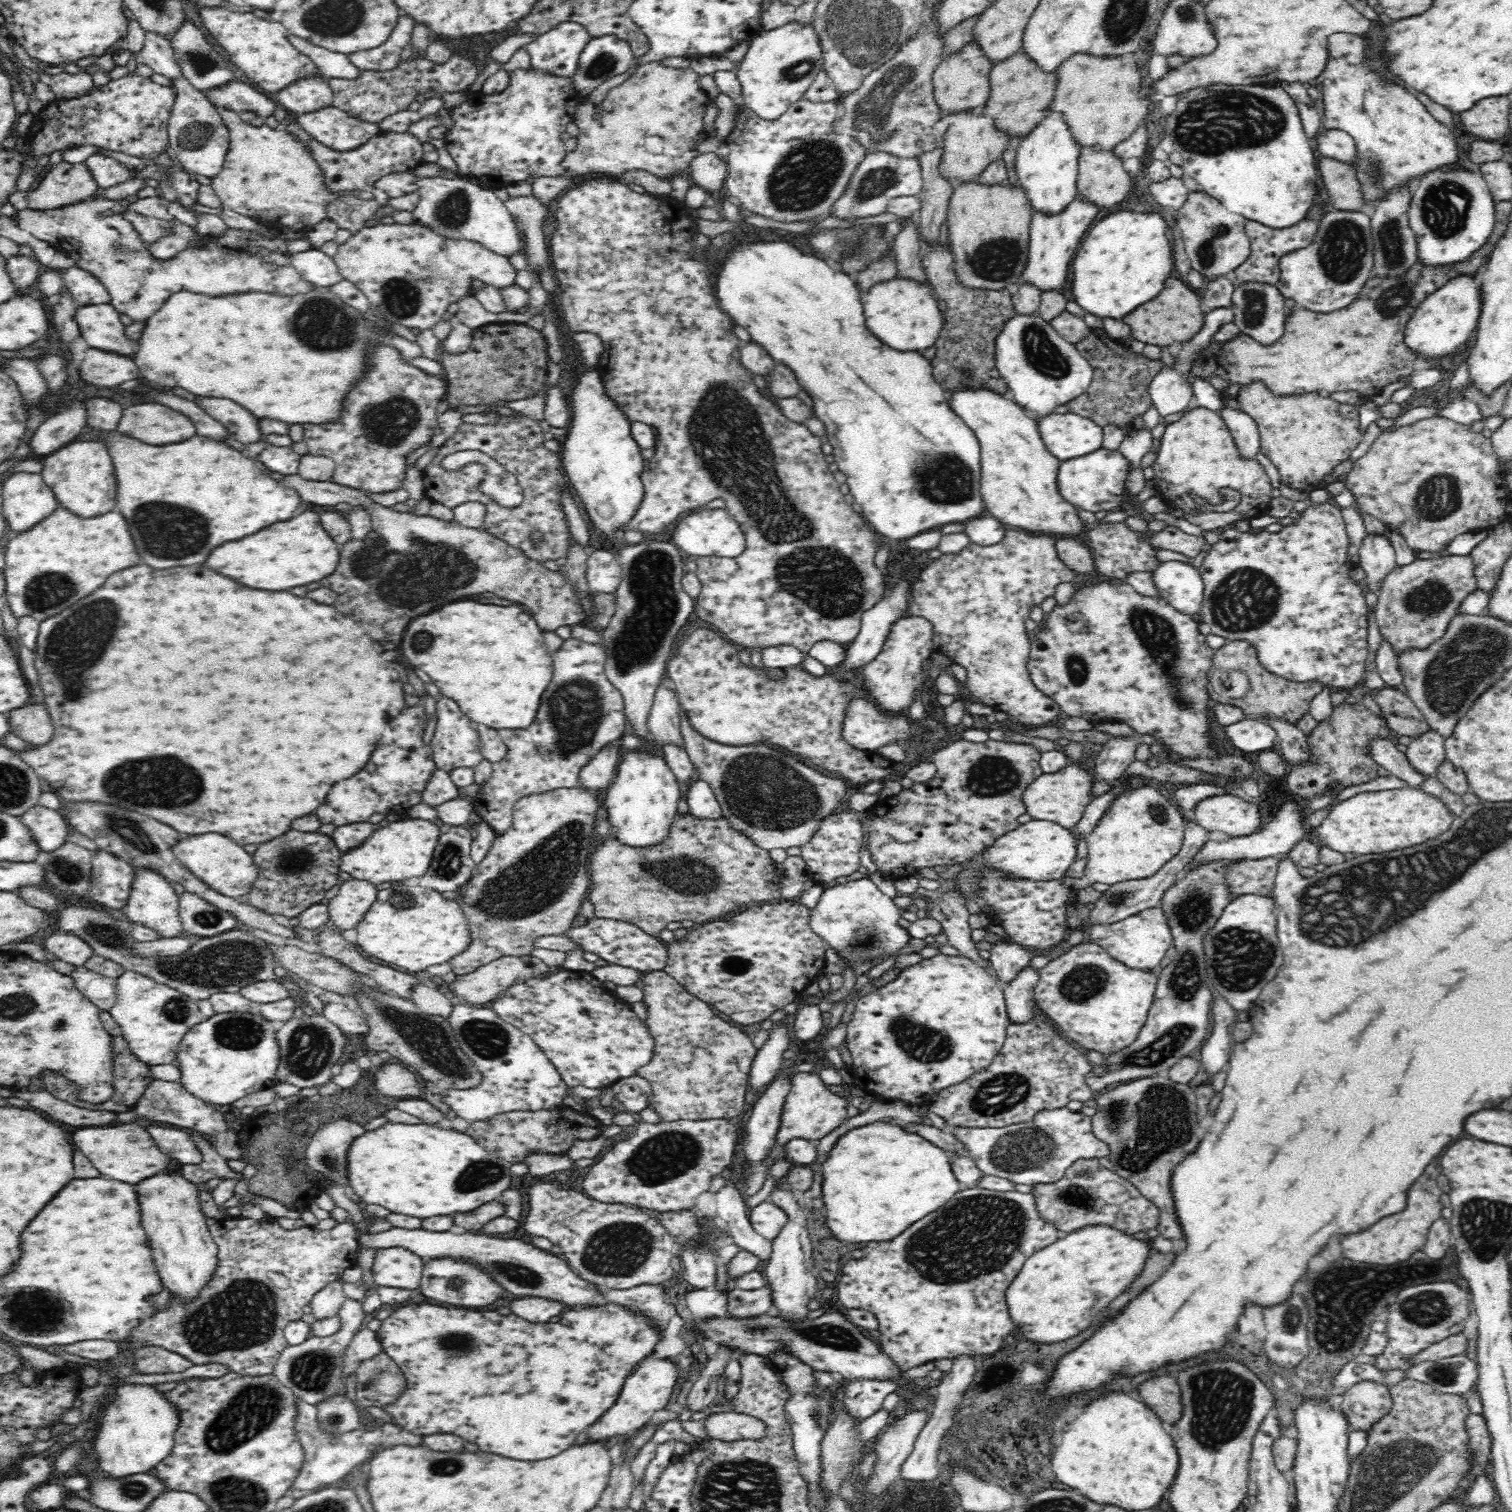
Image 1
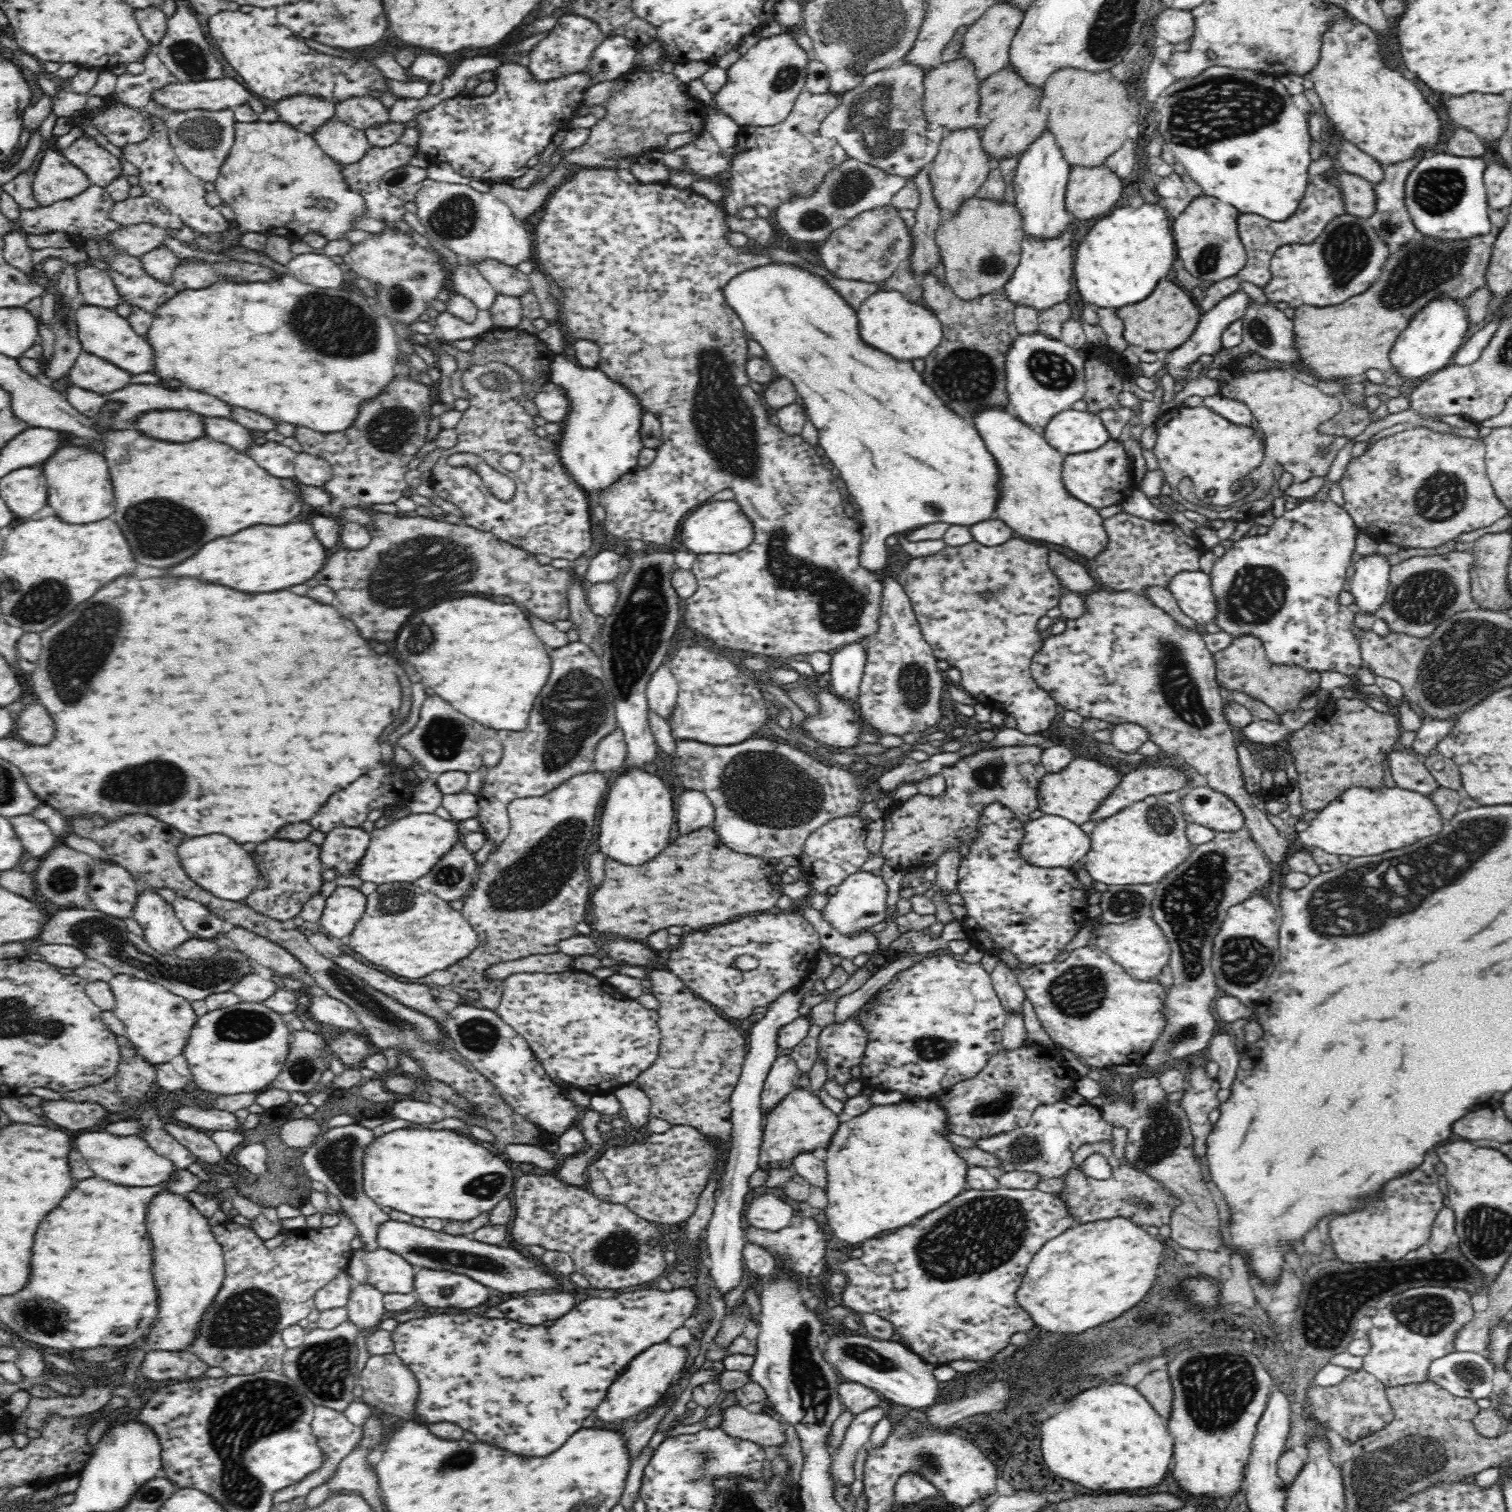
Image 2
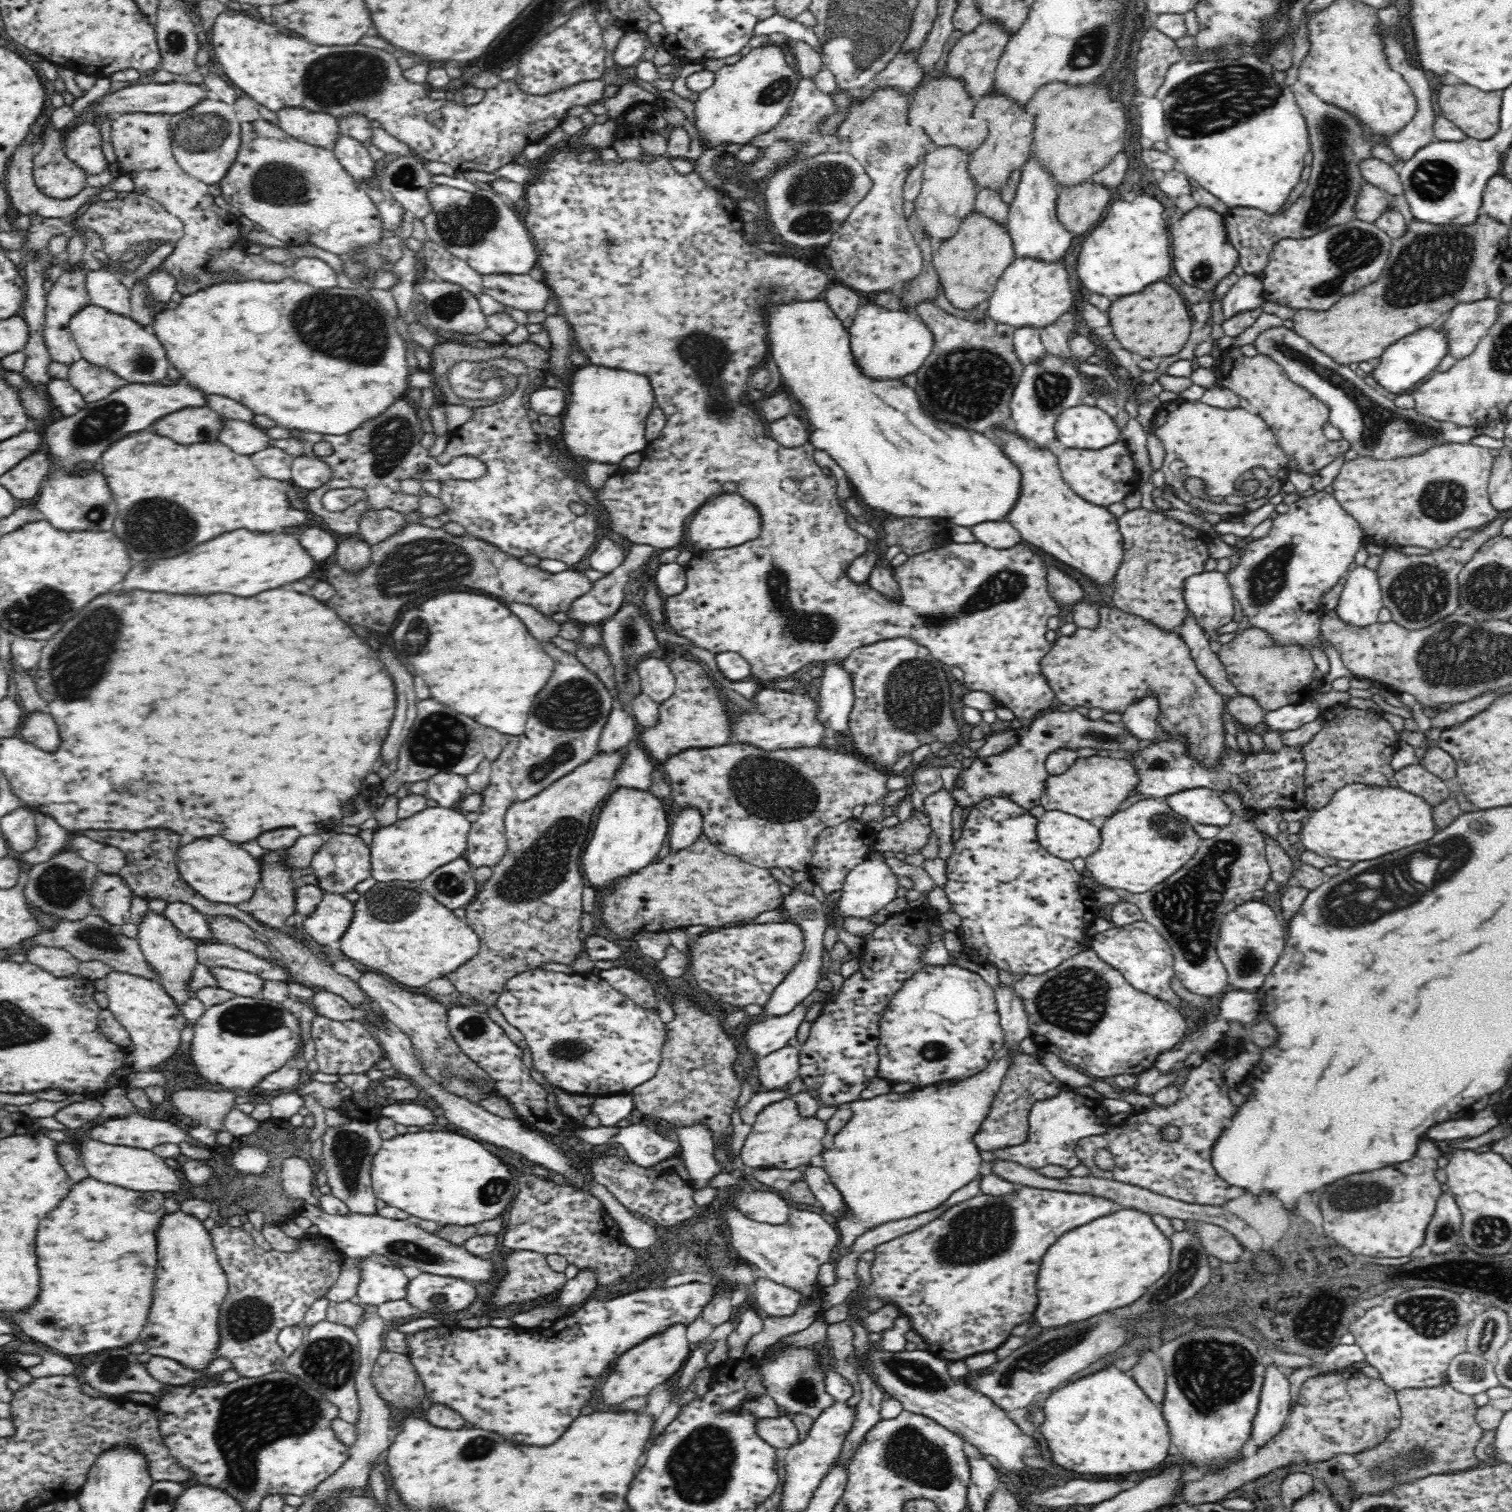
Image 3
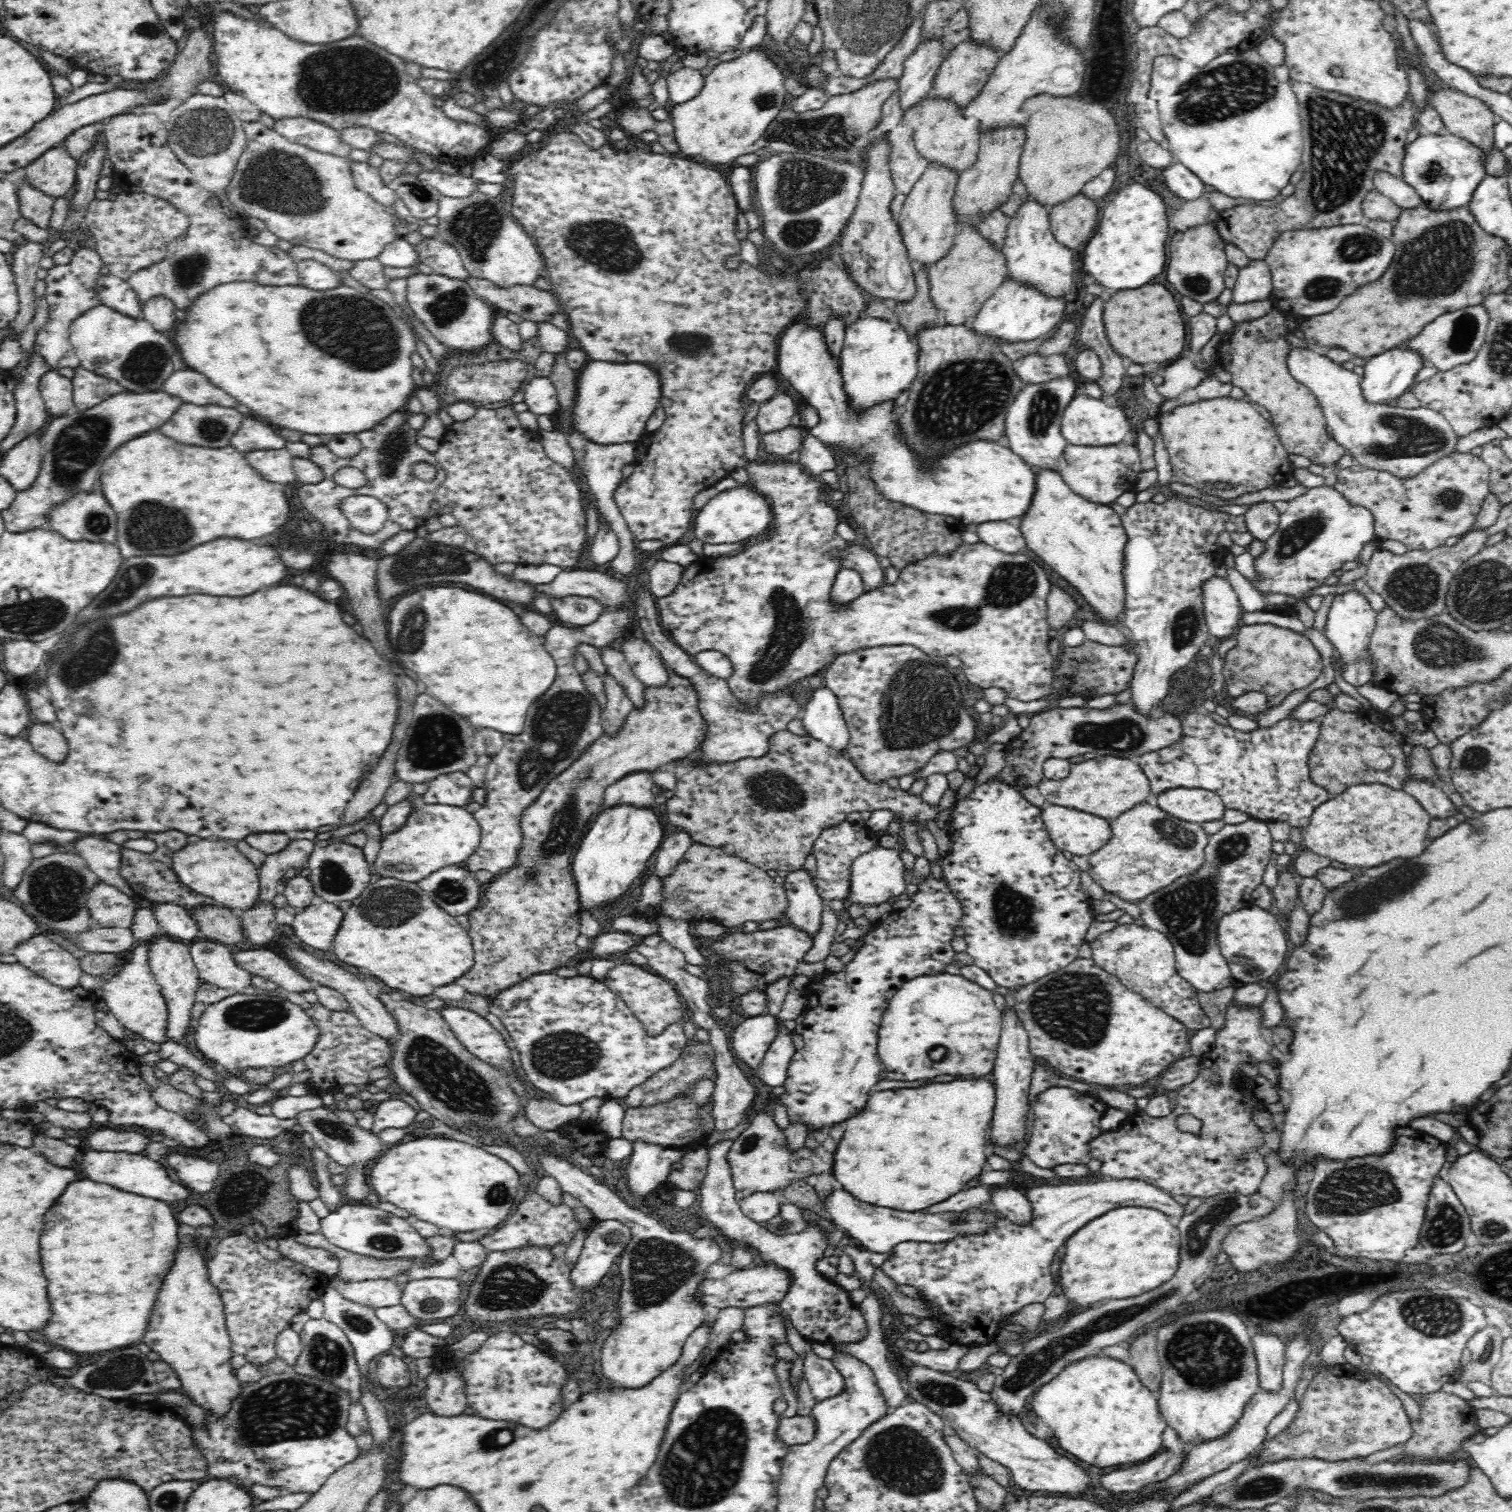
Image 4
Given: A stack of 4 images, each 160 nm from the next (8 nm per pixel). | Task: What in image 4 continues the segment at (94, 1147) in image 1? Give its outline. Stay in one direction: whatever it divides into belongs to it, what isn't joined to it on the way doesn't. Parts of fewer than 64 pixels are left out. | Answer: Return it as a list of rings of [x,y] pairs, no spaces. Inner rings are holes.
[[[88,1152],[84,1154],[84,1174],[94,1180],[94,1182],[104,1182],[110,1184],[118,1190],[134,1192],[146,1198],[162,1200],[166,1204],[172,1204],[172,1200],[182,1200],[190,1198],[192,1190],[185,1187],[174,1178],[162,1164],[158,1161],[147,1158],[147,1156],[138,1156],[136,1153],[126,1154],[126,1152]]]

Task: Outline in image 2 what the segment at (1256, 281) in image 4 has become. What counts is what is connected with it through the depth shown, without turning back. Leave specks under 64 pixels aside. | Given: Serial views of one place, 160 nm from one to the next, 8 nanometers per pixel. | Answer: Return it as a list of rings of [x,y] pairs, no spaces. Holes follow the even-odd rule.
[[[1239,288],[1237,291],[1234,291],[1232,294],[1223,298],[1210,312],[1204,313],[1200,324],[1196,326],[1194,334],[1188,338],[1188,342],[1184,342],[1178,350],[1174,350],[1168,358],[1163,360],[1164,368],[1166,368],[1167,373],[1170,374],[1174,380],[1178,379],[1178,388],[1182,390],[1181,383],[1183,383],[1183,378],[1190,373],[1190,369],[1186,368],[1186,364],[1190,362],[1196,362],[1202,354],[1206,355],[1222,355],[1223,346],[1221,344],[1221,334],[1238,319],[1242,319],[1242,316],[1246,314],[1246,308],[1250,306],[1252,299],[1248,295],[1248,292],[1245,292],[1243,288]],[[1168,360],[1168,362],[1166,362]]]

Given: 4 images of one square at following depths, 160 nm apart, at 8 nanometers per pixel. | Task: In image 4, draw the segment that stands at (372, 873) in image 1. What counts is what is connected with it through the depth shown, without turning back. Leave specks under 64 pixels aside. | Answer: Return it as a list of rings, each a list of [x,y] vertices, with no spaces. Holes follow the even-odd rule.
[[[424,804],[411,812],[403,828],[382,839],[372,871],[380,877],[418,882],[446,866],[463,866],[479,848],[480,842],[482,842],[481,825],[475,814],[468,812],[466,807]]]

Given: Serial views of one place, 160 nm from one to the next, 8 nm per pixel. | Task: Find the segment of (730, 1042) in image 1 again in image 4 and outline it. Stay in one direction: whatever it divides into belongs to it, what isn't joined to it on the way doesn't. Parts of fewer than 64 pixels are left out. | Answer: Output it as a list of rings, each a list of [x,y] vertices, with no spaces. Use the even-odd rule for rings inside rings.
[[[700,1036],[696,1040],[689,1040],[687,1049],[673,1066],[654,1074],[654,1076],[645,1080],[642,1084],[632,1088],[628,1096],[620,1100],[622,1106],[624,1108],[656,1106],[656,1104],[672,1100],[678,1094],[692,1092],[692,1085],[700,1077],[712,1077],[715,1080],[713,1054],[714,1050],[710,1047],[710,1044],[702,1045]]]

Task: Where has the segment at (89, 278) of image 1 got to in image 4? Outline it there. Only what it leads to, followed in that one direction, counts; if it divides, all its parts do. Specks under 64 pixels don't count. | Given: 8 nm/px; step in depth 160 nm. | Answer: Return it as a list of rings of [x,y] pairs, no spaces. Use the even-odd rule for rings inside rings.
[[[112,274],[100,276],[96,282],[96,291],[100,295],[100,302],[104,306],[128,315],[134,319],[142,318],[143,303],[132,285],[124,279]]]

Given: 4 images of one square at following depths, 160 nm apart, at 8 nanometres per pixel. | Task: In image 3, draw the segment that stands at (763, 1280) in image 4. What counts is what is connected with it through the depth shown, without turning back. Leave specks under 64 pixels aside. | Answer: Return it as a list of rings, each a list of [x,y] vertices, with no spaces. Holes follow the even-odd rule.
[[[719,1278],[715,1282],[704,1279],[702,1282],[667,1287],[666,1290],[635,1291],[606,1301],[588,1299],[574,1316],[554,1322],[552,1328],[542,1328],[538,1332],[518,1328],[482,1328],[472,1332],[456,1330],[456,1326],[430,1328],[406,1334],[408,1356],[424,1383],[425,1394],[431,1403],[444,1403],[460,1412],[474,1426],[508,1434],[508,1438],[516,1438],[516,1442],[548,1444],[562,1434],[564,1426],[568,1426],[572,1418],[576,1418],[580,1406],[590,1398],[594,1376],[601,1377],[600,1374],[614,1362],[616,1355],[672,1323],[694,1322],[714,1296],[718,1296],[718,1292],[738,1292],[738,1282],[733,1278]]]

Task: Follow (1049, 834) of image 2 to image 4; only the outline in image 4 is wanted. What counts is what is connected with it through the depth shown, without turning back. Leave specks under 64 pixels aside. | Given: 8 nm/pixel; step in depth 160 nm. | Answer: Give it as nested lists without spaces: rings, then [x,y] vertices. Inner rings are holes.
[[[1048,804],[1044,807],[1042,818],[1056,847],[1067,850],[1073,855],[1085,856],[1096,852],[1112,838],[1111,819],[1102,815],[1090,814],[1088,811],[1071,809],[1065,806]]]

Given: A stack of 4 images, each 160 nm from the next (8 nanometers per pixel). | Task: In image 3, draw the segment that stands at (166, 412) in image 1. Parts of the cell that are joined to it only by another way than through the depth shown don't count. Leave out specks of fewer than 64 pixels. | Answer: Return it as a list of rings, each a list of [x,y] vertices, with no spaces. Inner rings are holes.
[[[190,406],[176,414],[170,414],[156,422],[152,430],[160,436],[168,436],[178,444],[194,442],[218,442],[224,428],[224,418],[208,406]]]

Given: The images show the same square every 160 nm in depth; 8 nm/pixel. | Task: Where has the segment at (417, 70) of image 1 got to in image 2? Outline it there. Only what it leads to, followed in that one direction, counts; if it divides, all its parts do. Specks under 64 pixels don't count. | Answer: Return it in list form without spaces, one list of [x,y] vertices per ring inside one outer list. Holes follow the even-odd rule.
[[[370,97],[349,99],[335,106],[335,120],[352,129],[366,131],[389,120],[389,110],[380,101]]]

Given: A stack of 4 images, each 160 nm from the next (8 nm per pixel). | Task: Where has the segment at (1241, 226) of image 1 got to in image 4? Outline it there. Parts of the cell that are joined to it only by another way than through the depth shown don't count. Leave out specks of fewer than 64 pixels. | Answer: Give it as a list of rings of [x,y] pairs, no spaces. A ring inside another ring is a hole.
[[[1214,221],[1177,232],[1170,240],[1170,258],[1166,264],[1166,282],[1184,298],[1200,304],[1216,301],[1225,285],[1225,240],[1217,233]]]

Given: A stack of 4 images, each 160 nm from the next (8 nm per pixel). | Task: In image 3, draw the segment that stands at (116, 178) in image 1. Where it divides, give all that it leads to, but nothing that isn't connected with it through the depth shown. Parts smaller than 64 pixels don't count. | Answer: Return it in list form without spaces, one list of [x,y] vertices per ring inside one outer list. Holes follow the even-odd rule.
[[[81,122],[65,134],[64,152],[86,173],[96,174],[108,167],[102,152],[102,134],[94,122]]]

